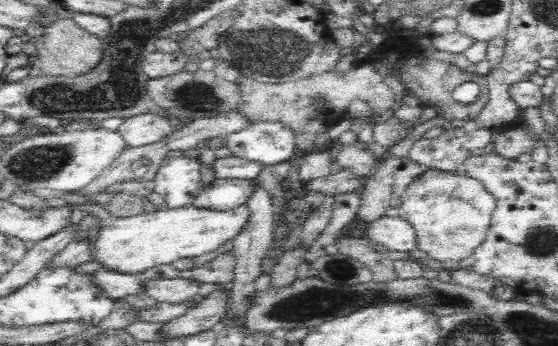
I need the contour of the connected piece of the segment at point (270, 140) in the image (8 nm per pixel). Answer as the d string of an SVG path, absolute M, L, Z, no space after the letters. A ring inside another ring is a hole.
M260 121L227 134L224 146L235 157L272 166L296 155L294 138L279 122Z

